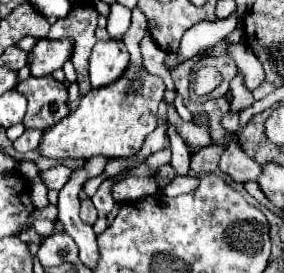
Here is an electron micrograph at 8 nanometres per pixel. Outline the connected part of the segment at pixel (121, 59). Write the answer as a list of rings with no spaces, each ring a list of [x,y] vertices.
[[[119,39],[97,41],[89,57],[89,75],[93,87],[105,87],[121,77],[129,65],[129,51]]]

